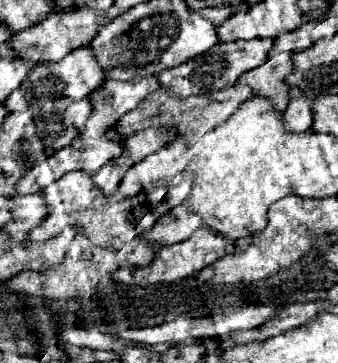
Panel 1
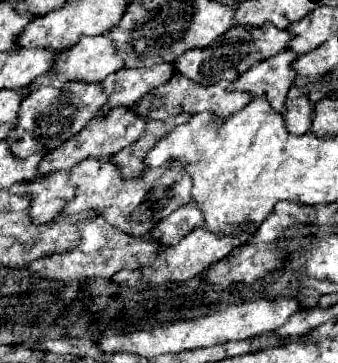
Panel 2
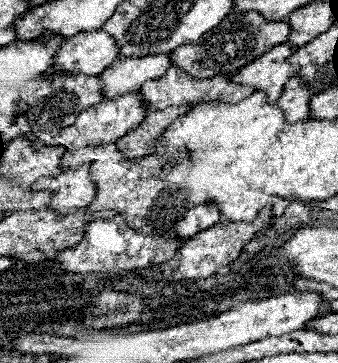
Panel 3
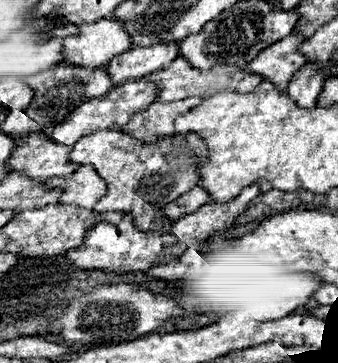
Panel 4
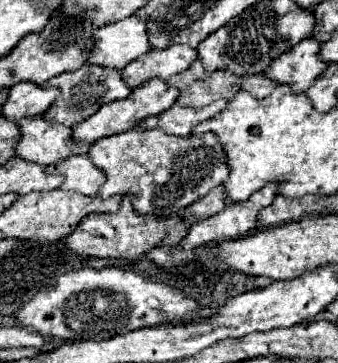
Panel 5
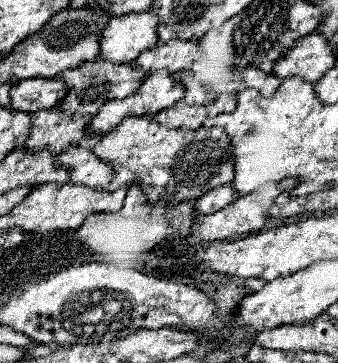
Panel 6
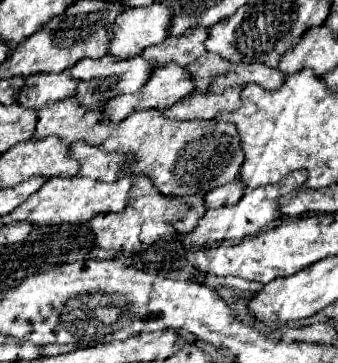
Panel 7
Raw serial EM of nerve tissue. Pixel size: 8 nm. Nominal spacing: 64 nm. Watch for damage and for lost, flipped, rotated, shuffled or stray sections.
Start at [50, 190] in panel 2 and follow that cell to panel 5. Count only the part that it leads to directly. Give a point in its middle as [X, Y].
[81, 175]

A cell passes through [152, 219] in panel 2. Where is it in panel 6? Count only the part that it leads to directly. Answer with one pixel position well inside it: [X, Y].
[175, 166]

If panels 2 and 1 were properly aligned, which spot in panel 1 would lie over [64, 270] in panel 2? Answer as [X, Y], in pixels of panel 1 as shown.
[56, 278]

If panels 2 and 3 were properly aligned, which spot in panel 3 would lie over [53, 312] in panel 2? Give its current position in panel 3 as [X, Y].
[64, 315]

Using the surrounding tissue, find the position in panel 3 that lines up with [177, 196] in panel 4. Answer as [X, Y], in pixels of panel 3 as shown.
[198, 208]

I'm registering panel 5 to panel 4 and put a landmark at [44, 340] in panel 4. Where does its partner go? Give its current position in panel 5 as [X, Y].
[34, 331]

